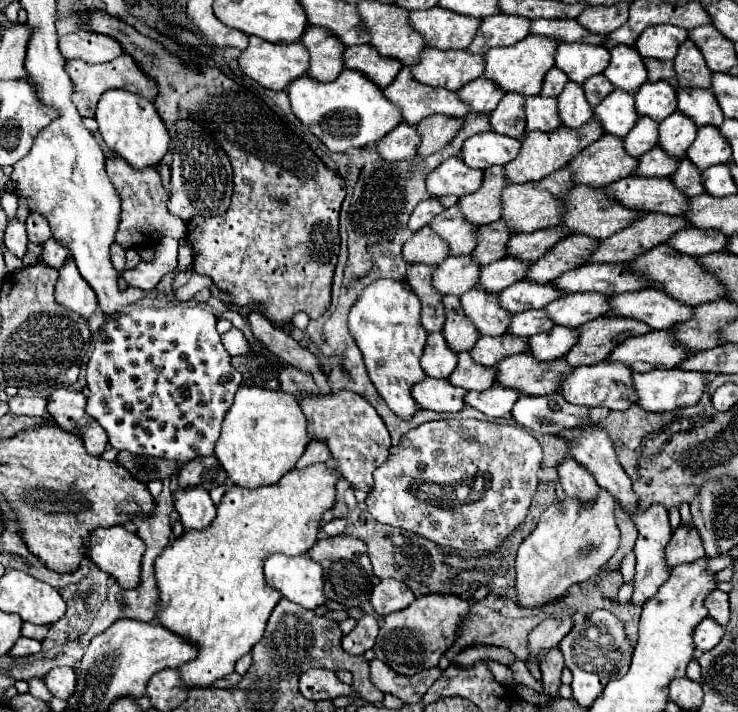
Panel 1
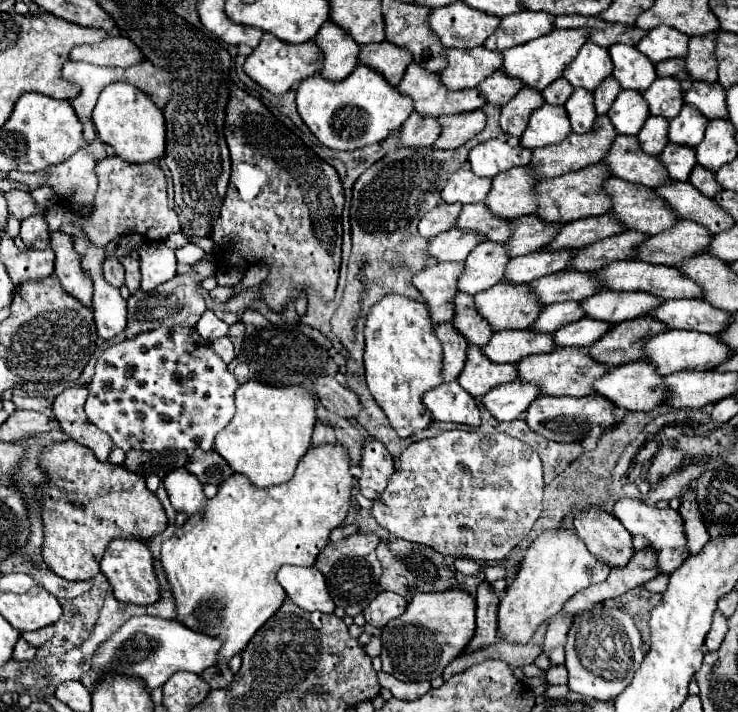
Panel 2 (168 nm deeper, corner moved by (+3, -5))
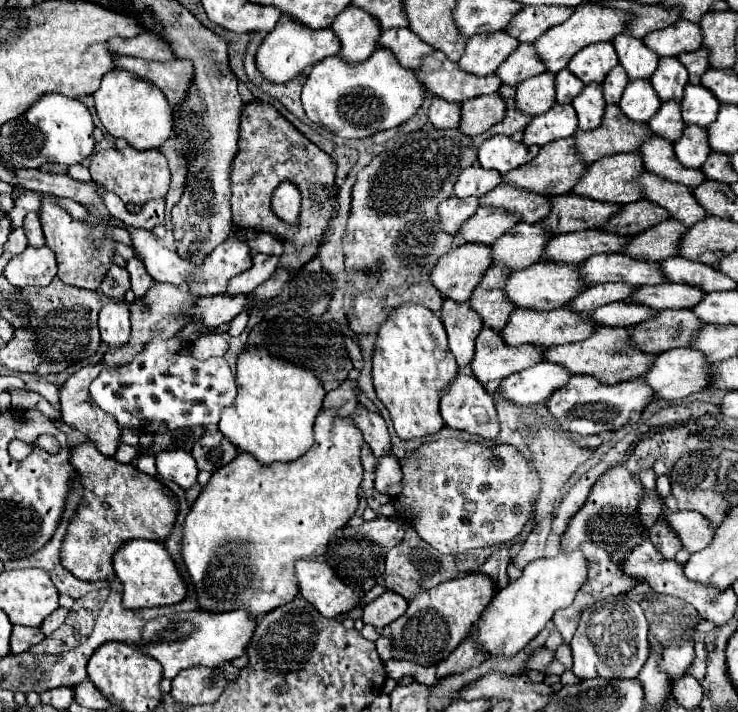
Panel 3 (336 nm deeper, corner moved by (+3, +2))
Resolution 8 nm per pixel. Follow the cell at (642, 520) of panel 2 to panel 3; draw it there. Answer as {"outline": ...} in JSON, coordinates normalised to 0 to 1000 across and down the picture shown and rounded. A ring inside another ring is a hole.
{"outline":[[[898,713],[893,725],[923,758],[923,767],[934,775],[947,775],[958,761],[963,761],[963,739],[958,739],[958,730],[947,719],[936,716],[909,716]]]}

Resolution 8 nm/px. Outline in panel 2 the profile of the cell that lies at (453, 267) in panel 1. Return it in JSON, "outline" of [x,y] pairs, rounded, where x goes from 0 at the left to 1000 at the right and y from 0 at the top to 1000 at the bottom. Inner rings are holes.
{"outline":[[[657,338],[646,344],[630,367],[630,383],[622,392],[622,409],[644,414],[682,395],[682,378],[687,375],[690,364],[692,361],[682,355],[682,341]]]}

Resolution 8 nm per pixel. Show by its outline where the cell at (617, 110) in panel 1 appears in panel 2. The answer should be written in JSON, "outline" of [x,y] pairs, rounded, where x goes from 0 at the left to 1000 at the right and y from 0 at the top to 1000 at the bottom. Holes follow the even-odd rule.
{"outline":[[[841,128],[822,162],[841,190],[863,190],[879,164],[877,147],[871,147],[871,133],[866,128]]]}

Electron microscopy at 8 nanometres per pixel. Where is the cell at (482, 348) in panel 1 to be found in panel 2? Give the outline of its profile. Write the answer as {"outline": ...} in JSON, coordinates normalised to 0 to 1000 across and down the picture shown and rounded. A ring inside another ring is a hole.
{"outline":[[[687,462],[682,468],[668,468],[665,479],[654,487],[654,496],[671,510],[703,510],[709,501],[744,493],[752,493],[752,479],[747,479],[747,471],[720,468],[720,462]]]}

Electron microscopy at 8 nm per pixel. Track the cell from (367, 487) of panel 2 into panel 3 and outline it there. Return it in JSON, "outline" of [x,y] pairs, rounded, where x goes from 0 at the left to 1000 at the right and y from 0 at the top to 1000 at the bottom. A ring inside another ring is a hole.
{"outline":[[[519,638],[511,643],[508,654],[508,688],[516,694],[535,697],[543,688],[543,669],[541,669],[541,646],[533,638]]]}

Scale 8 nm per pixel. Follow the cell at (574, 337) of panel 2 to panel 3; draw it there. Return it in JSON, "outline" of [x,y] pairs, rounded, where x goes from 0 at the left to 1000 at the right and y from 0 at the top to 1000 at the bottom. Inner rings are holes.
{"outline":[[[828,424],[822,430],[809,433],[804,441],[798,441],[801,452],[809,458],[858,458],[860,452],[869,452],[877,447],[877,441],[888,441],[888,435],[877,435],[874,430],[855,430],[855,424]]]}

